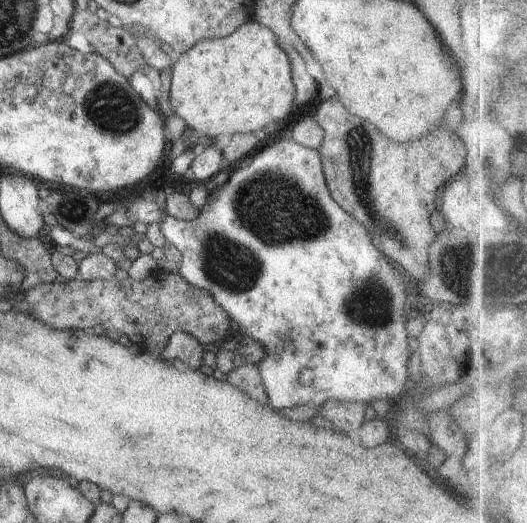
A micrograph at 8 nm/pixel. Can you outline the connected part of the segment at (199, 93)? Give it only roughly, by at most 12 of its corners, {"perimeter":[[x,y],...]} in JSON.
{"perimeter":[[249,21],[172,66],[176,116],[205,137],[294,109],[278,37]]}

